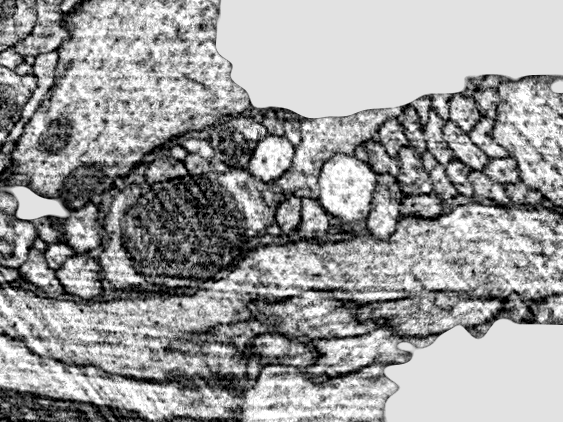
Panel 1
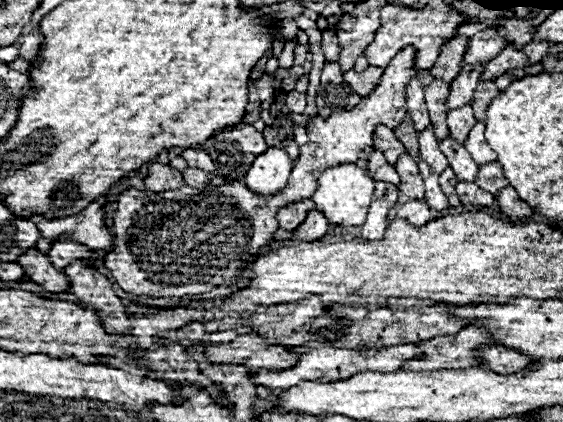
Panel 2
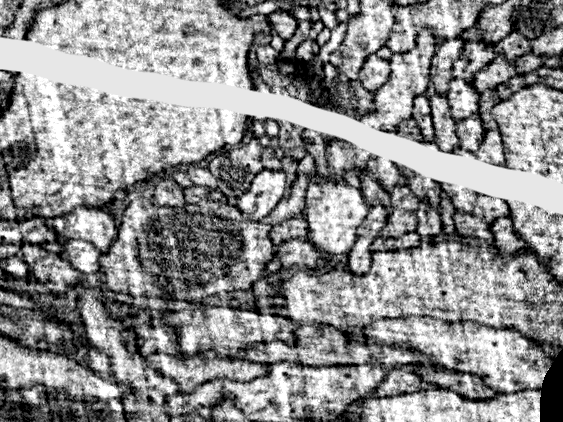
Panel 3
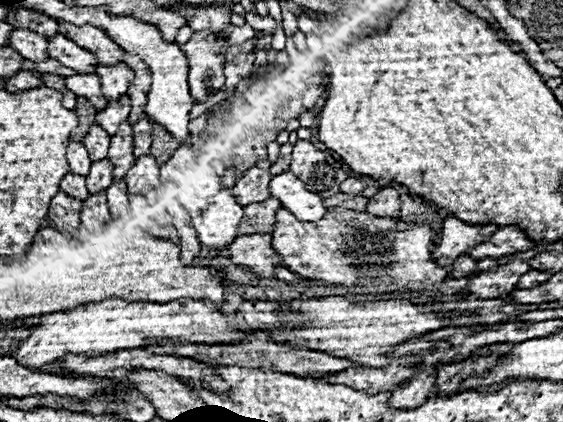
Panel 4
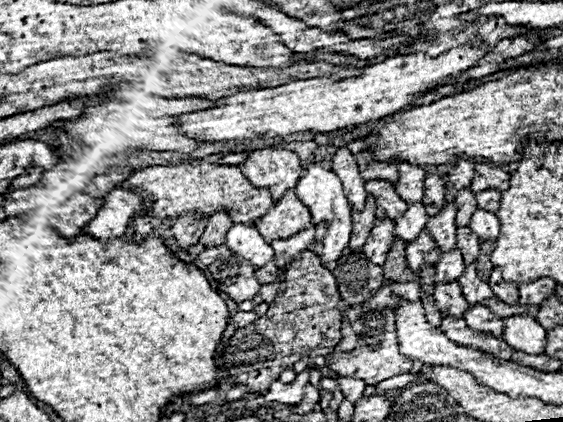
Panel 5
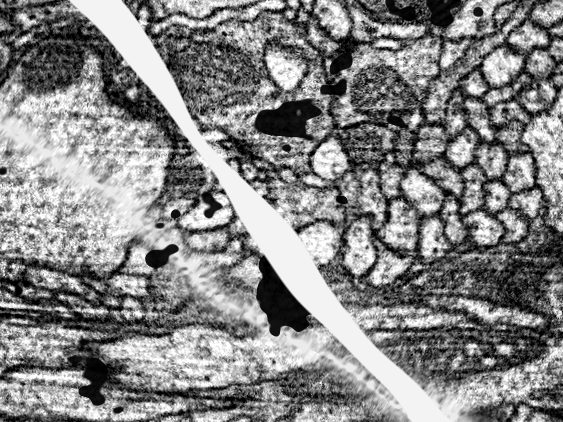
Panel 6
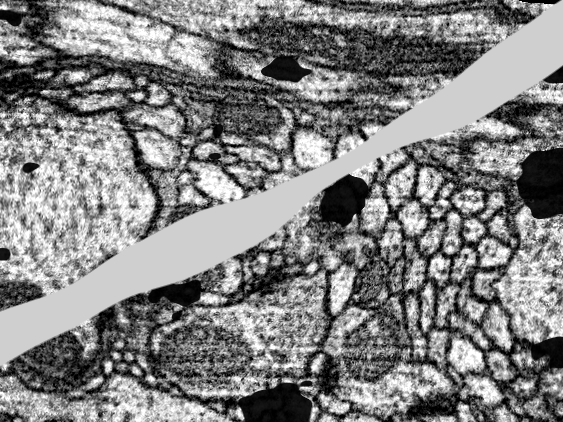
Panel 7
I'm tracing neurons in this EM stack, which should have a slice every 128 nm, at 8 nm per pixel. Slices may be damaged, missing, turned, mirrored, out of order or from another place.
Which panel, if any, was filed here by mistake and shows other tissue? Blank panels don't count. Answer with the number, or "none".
none

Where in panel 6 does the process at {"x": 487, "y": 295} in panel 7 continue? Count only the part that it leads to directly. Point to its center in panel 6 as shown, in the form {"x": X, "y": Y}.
{"x": 508, "y": 137}

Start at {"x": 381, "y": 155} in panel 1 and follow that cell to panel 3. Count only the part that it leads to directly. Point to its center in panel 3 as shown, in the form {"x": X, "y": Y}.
{"x": 374, "y": 194}

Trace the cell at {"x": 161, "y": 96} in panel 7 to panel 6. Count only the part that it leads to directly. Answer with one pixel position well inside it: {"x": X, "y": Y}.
{"x": 133, "y": 311}

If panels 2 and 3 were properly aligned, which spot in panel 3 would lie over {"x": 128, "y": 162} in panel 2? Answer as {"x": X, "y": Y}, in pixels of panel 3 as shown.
{"x": 128, "y": 164}

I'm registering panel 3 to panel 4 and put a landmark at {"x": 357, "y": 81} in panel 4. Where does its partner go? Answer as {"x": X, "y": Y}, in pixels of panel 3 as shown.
{"x": 204, "y": 60}

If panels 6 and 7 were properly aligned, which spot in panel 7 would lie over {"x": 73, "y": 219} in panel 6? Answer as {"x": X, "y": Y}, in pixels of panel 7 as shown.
{"x": 73, "y": 179}

